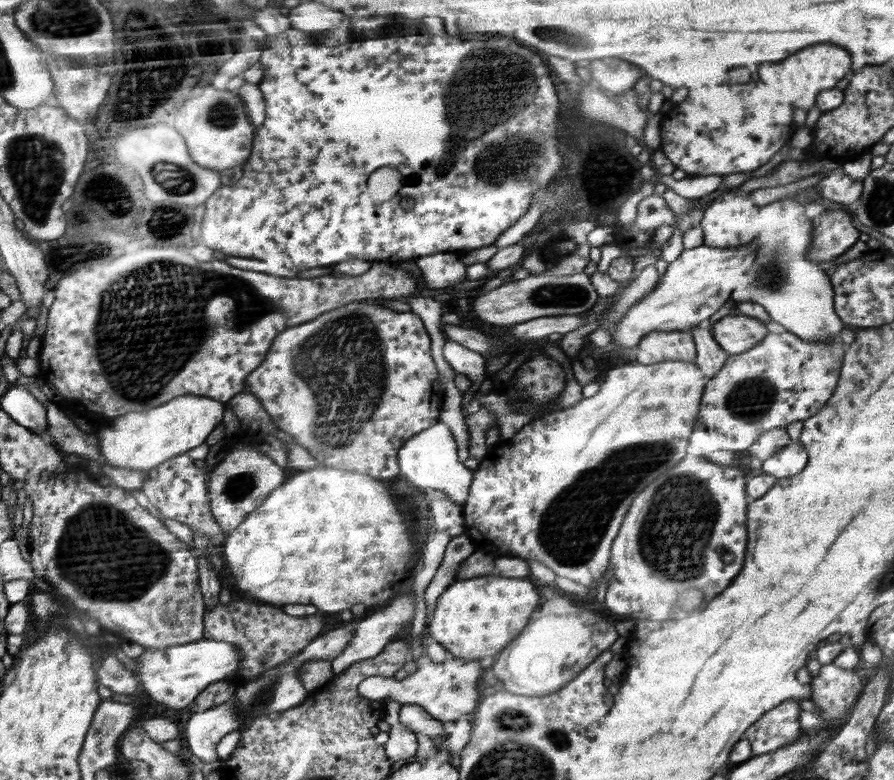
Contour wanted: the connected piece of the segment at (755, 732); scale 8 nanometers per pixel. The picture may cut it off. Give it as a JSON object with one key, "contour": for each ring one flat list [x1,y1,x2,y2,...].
{"contour":[[788,698,756,720,743,736,750,742,752,757,774,753,798,742,805,733,800,727,802,710,798,700]]}

